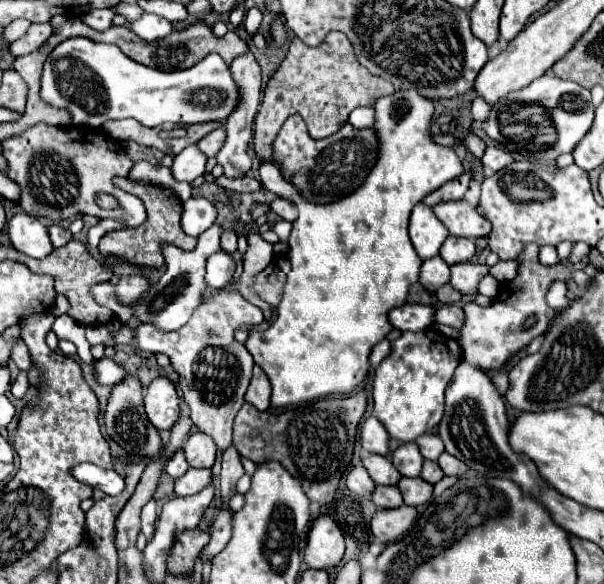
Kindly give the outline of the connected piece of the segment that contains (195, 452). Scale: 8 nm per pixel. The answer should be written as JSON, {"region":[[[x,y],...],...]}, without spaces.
{"region":[[[193,433],[187,439],[183,451],[185,451],[185,459],[189,467],[209,467],[211,469],[217,457],[217,445],[205,433]]]}

